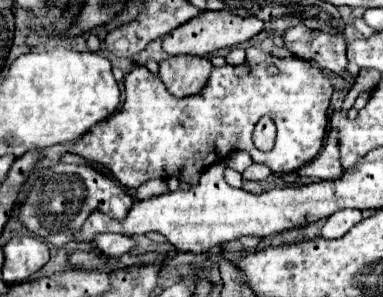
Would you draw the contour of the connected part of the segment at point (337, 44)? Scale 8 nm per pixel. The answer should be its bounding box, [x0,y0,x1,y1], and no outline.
[282,24,356,83]

